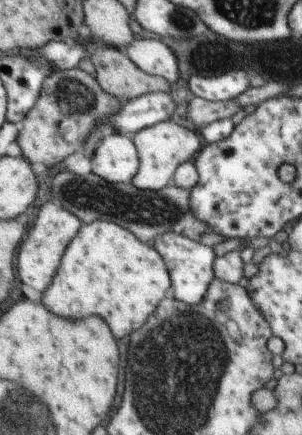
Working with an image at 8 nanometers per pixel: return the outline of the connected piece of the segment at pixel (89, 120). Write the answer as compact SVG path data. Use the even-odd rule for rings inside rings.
M74 67L68 71L53 71L44 81L40 88L38 101L31 107L31 110L25 115L21 124L18 124L19 130L16 138L19 148L21 148L22 156L31 164L45 164L45 166L53 166L62 162L66 156L81 151L85 143L85 138L97 124L105 123L114 115L119 108L119 99L107 94L98 83L87 72ZM67 78L77 78L77 82L81 82L87 90L91 90L95 94L95 98L101 102L101 110L85 110L85 112L63 112L59 108L59 96L57 96L57 88L61 80Z

